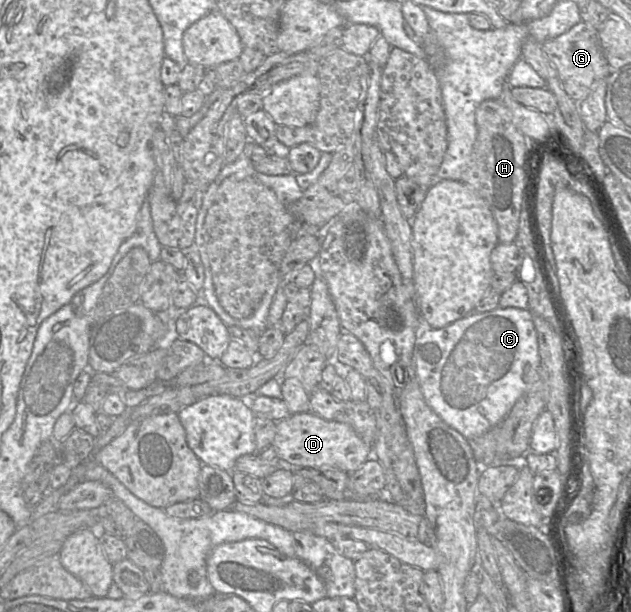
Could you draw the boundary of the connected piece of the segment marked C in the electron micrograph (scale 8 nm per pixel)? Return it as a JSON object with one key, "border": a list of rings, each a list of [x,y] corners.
{"border":[[[498,307],[484,313],[471,313],[440,329],[431,329],[421,319],[416,336],[413,366],[425,402],[467,440],[498,426],[518,399],[540,378],[537,333],[529,309]]]}

